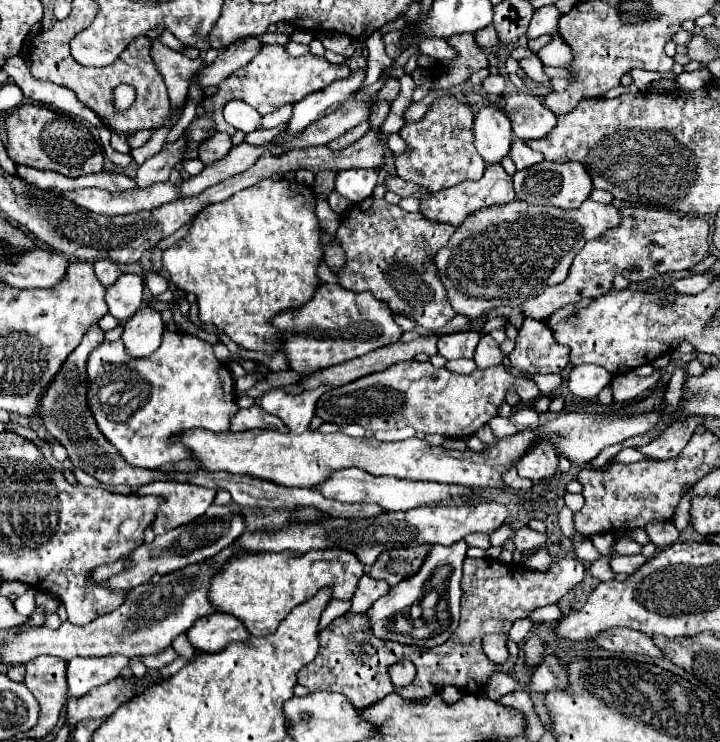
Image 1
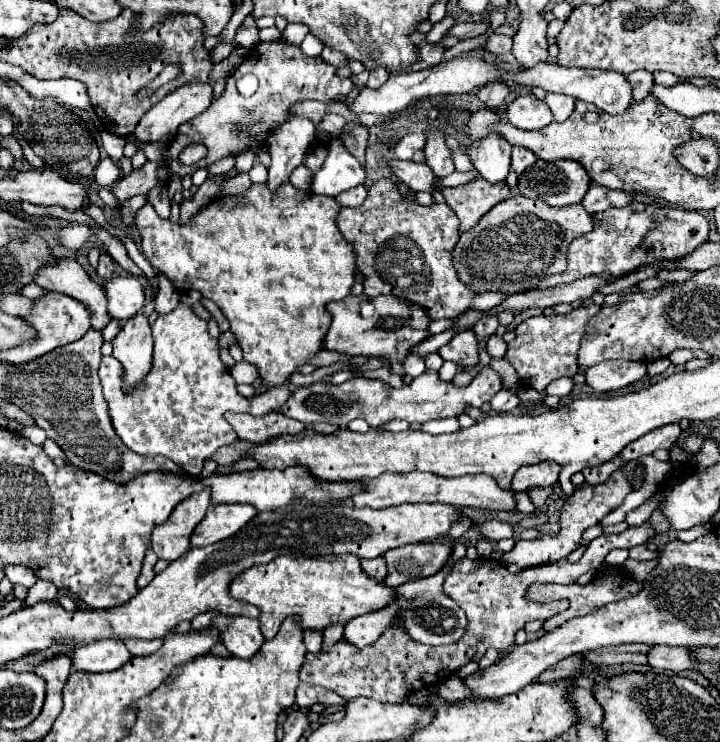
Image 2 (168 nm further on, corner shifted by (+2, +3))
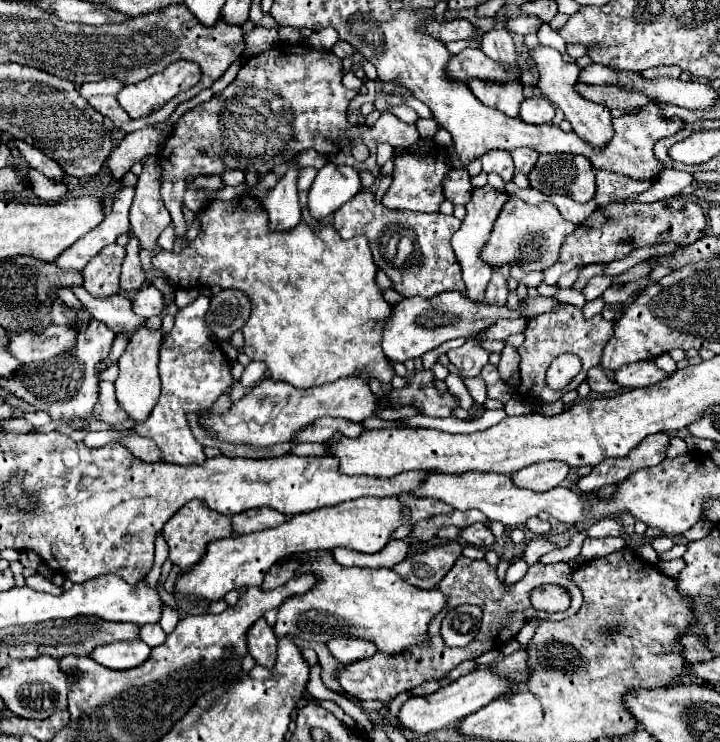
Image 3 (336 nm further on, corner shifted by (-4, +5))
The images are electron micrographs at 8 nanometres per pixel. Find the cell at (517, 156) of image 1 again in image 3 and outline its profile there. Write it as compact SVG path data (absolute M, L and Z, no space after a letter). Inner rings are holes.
M516 148L512 152L512 160L514 160L514 166L516 166L516 172L522 172L522 174L530 174L530 170L534 168L536 160L538 160L538 152L532 150L532 148Z

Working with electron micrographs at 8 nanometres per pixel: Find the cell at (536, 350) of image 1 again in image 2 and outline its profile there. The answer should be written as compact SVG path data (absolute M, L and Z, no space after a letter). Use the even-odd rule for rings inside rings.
M580 306L572 310L570 314L556 314L556 316L534 316L524 320L516 326L516 338L508 344L506 360L516 368L522 382L538 392L544 392L544 388L562 376L574 376L578 372L576 364L576 352L580 346L580 338L584 334L584 326L588 318L598 314L600 306Z

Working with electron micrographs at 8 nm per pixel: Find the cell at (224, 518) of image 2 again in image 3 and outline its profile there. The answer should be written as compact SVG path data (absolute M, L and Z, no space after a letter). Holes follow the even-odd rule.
M254 508L252 512L240 512L240 516L232 516L232 528L234 534L250 534L266 528L276 528L286 520L288 516L272 508Z

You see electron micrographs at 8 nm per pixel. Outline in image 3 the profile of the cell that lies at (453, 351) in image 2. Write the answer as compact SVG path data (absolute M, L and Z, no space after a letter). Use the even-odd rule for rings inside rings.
M468 340L464 346L448 350L448 358L460 370L462 378L478 376L480 370L488 364L488 352L480 346L478 340Z

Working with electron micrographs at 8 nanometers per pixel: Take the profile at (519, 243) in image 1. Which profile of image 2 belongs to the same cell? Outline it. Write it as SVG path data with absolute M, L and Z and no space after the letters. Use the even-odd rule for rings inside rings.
M514 194L506 198L506 202L488 210L474 228L460 234L460 240L452 248L452 262L458 272L458 280L476 294L516 294L536 290L542 278L562 274L566 270L570 242L588 234L592 228L592 216L582 204L552 208L542 200L528 200Z

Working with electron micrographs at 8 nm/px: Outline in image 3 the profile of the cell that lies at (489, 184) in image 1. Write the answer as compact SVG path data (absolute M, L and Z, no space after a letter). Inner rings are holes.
M486 184L484 188L476 188L472 194L472 200L466 204L466 218L462 220L460 230L452 236L452 250L458 258L460 268L462 268L462 278L464 278L466 294L470 296L470 300L484 300L484 292L486 292L486 286L490 282L492 268L480 258L480 252L486 246L490 232L492 232L492 226L494 226L500 210L502 210L502 206L506 204L506 200L508 200L508 194L492 188L490 184Z

